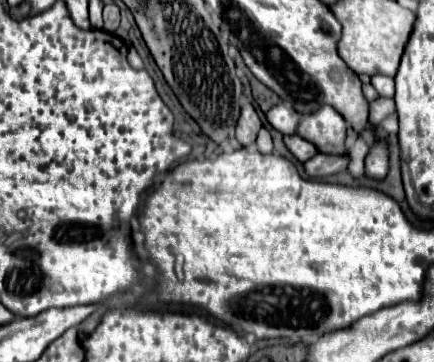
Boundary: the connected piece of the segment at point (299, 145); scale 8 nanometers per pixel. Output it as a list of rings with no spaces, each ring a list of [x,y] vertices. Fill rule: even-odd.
[[[286,135],[284,137],[284,141],[286,141],[286,145],[288,145],[288,149],[294,153],[294,157],[298,159],[298,161],[308,161],[308,159],[312,159],[316,153],[320,153],[318,151],[318,147],[314,145],[314,143],[310,143],[310,141],[306,141],[306,139],[302,139],[300,135]]]

